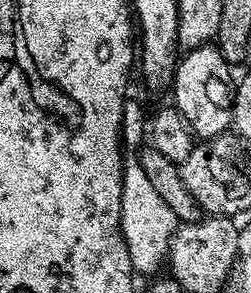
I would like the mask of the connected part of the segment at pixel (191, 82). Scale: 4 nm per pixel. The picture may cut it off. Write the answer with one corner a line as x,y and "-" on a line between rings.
213,43
191,48
179,59
174,69
173,107
186,119
199,141
214,140
231,127
235,85
230,84
232,65

